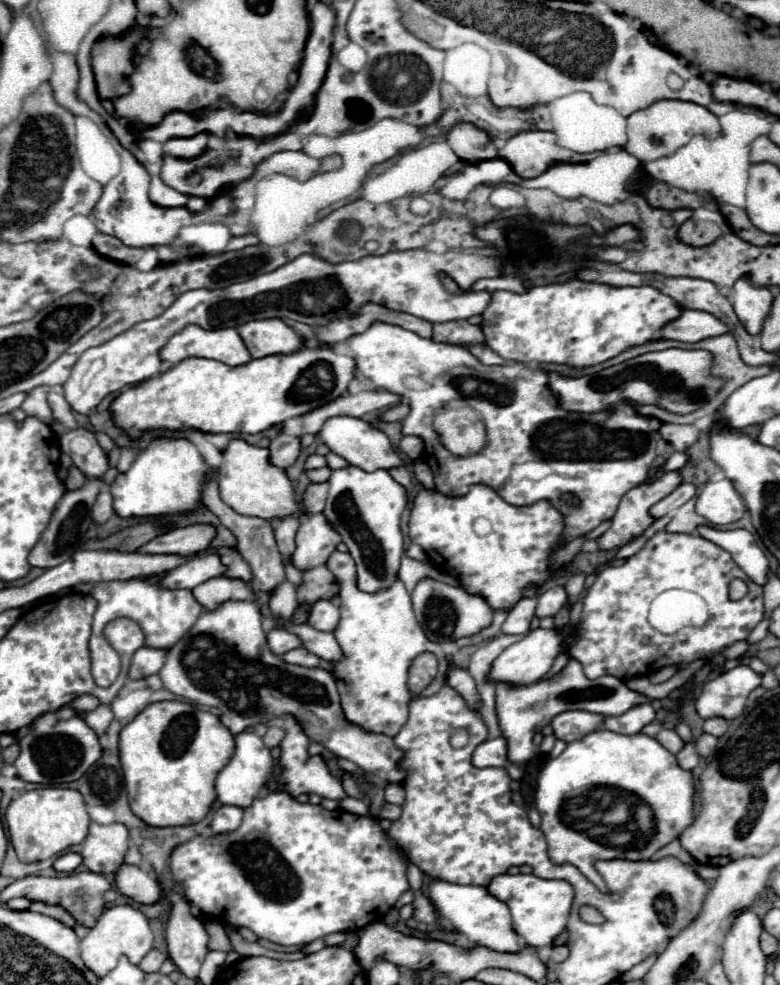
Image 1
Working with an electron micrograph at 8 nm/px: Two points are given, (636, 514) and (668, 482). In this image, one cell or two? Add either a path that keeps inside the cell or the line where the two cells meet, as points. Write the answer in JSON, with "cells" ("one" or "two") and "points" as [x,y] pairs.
{"cells":"one","points":[[651,499]]}

